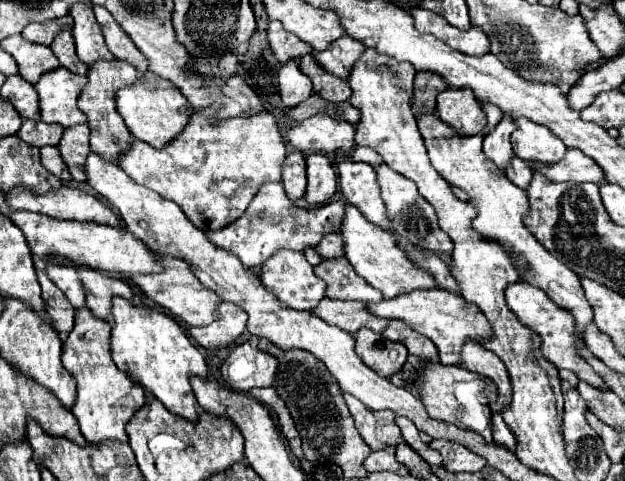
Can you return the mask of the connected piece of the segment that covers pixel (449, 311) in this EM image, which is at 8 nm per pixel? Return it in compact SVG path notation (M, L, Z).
M419 289L419 291L401 293L393 299L369 303L367 311L371 311L377 317L399 319L407 327L415 329L417 333L427 335L435 343L441 363L445 363L445 365L457 365L457 359L461 353L461 343L465 343L465 339L477 341L479 337L489 337L489 321L481 315L481 311L477 311L475 307L469 307L469 303L465 303L463 297L457 297L457 295L453 295L449 291L441 291L441 289Z

